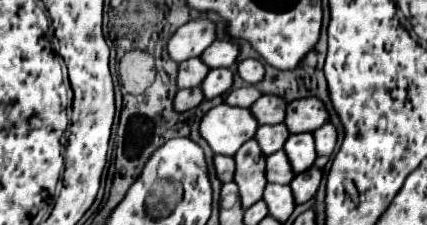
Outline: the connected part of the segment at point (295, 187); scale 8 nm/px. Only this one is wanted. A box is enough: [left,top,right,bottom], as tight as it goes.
[291,168,321,204]

